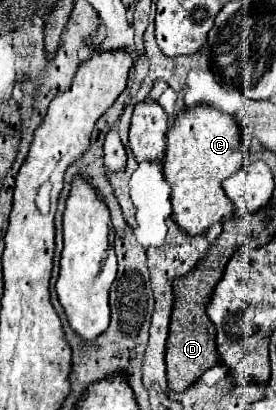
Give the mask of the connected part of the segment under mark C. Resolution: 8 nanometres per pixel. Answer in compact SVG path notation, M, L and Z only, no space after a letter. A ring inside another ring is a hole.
M196 105L182 111L168 133L166 157L162 161L164 177L170 183L172 219L188 235L200 235L210 225L220 223L234 209L222 189L222 181L244 165L240 149L240 127L234 117L210 105Z

